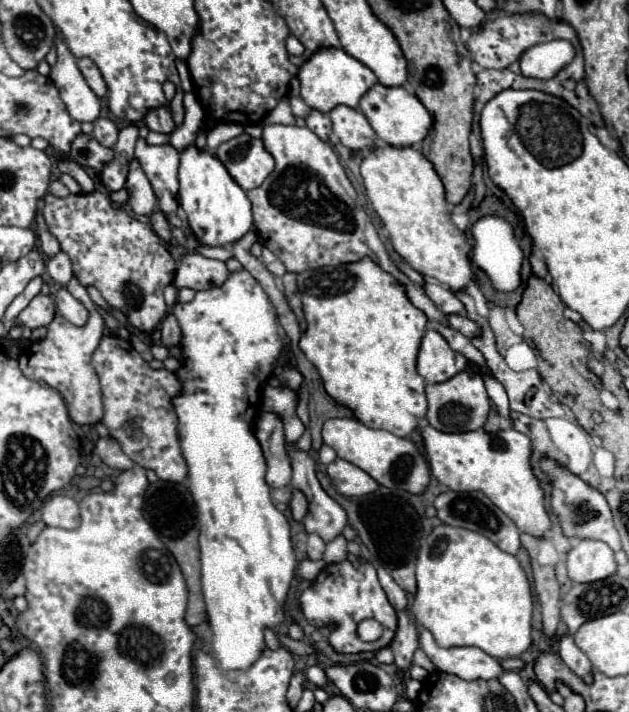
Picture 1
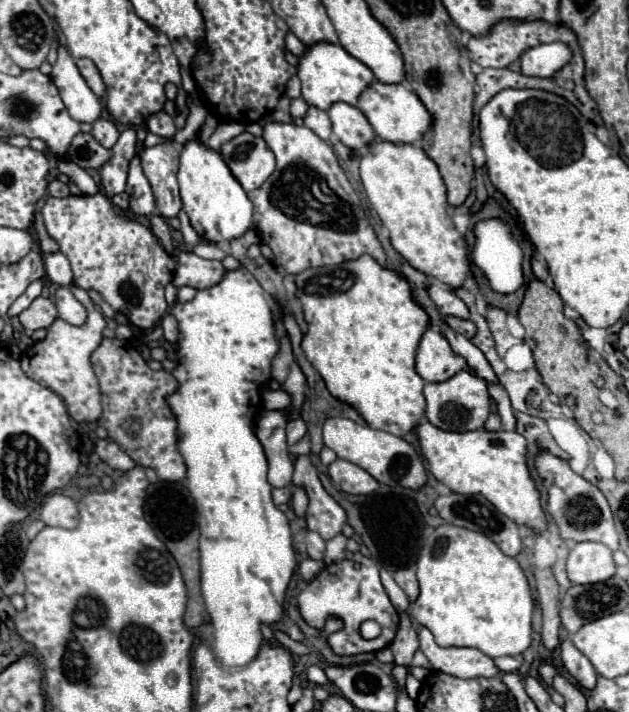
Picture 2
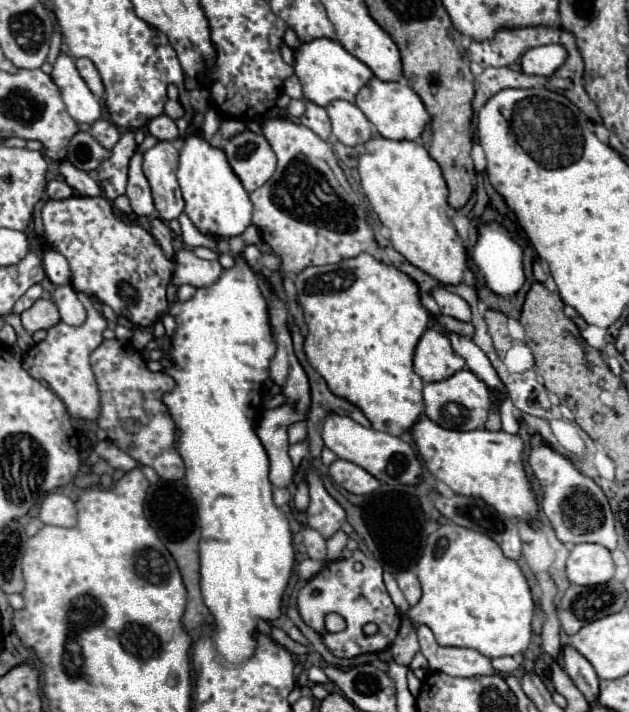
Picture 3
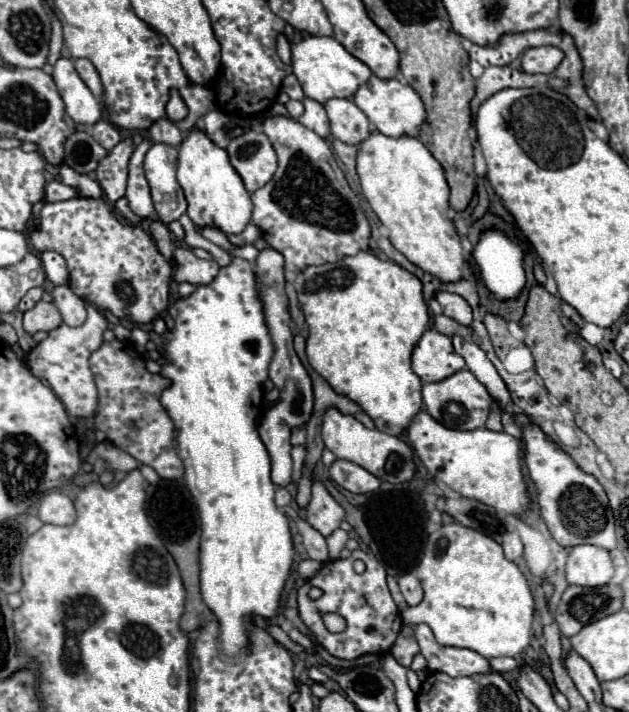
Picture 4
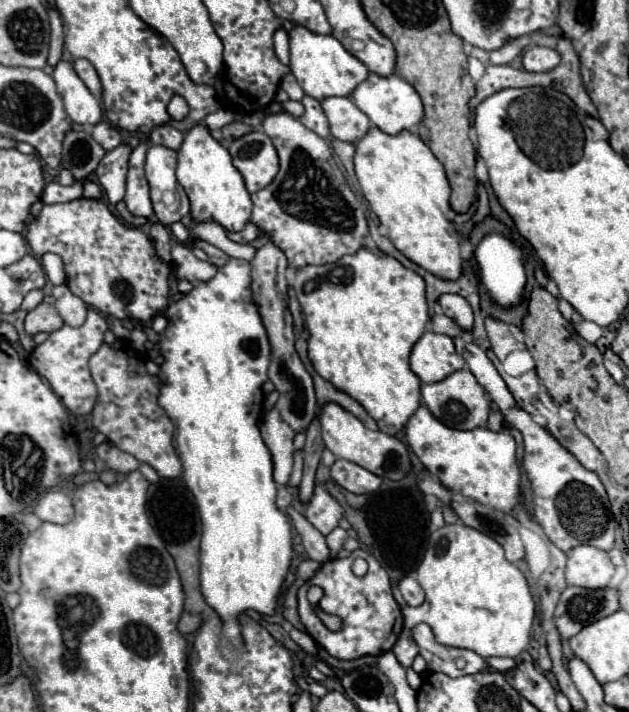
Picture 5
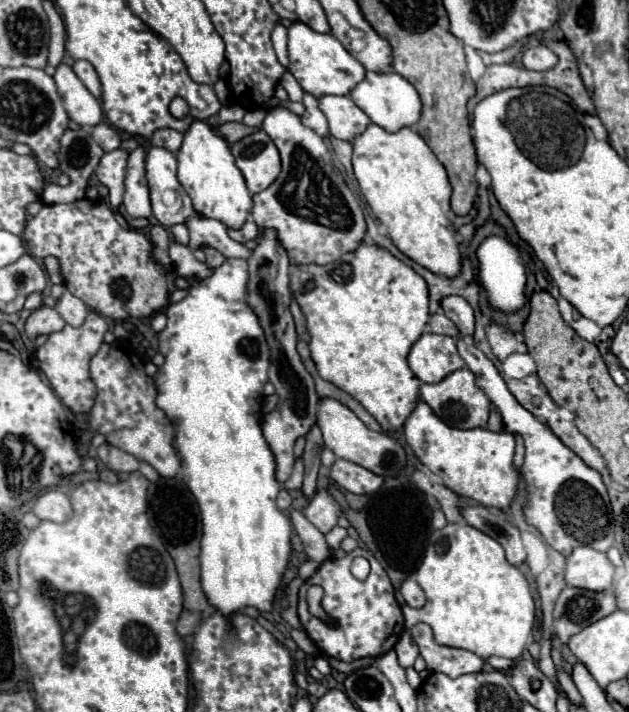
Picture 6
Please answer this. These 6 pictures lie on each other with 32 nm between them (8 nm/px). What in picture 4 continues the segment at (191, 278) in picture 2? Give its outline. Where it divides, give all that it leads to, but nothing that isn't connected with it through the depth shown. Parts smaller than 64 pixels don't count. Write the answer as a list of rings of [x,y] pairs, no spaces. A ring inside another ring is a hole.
[[[176,248],[174,250],[174,262],[176,262],[176,272],[174,272],[174,282],[190,282],[190,284],[210,284],[216,278],[216,272],[220,266],[212,260],[200,260],[194,256],[190,248]]]

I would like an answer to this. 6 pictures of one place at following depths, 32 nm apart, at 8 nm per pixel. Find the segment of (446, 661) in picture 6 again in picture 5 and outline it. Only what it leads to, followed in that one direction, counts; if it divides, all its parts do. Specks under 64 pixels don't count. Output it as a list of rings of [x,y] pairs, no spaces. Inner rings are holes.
[[[418,624],[412,628],[414,640],[420,646],[420,654],[428,662],[428,670],[444,672],[452,678],[478,674],[488,668],[486,660],[472,650],[464,648],[448,648],[434,640],[434,634],[428,624]]]

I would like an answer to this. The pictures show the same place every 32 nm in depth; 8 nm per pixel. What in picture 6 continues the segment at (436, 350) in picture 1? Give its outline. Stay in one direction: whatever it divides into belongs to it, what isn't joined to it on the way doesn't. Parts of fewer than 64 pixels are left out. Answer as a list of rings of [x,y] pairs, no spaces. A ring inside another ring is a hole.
[[[426,332],[412,346],[408,364],[420,382],[440,382],[448,374],[464,368],[464,360],[456,350],[456,338]]]

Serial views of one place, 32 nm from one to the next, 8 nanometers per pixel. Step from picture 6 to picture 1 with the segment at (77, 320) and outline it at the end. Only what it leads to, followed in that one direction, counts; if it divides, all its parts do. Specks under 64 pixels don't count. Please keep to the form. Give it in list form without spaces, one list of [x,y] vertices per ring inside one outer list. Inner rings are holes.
[[[60,288],[58,290],[54,302],[56,302],[58,314],[62,314],[68,322],[72,322],[74,326],[84,326],[86,324],[88,310],[66,288]]]

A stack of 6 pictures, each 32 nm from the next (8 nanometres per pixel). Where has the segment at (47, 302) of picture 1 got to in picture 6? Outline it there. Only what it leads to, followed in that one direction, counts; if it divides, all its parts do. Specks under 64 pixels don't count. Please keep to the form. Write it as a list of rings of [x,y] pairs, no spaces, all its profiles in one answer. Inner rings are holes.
[[[44,304],[40,308],[36,308],[26,320],[26,334],[32,340],[40,334],[52,334],[62,328],[64,328],[64,320],[60,318],[60,314],[54,308],[44,306]]]

